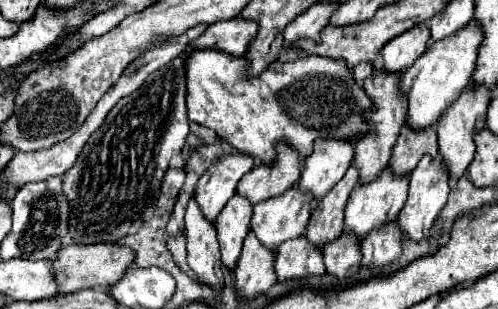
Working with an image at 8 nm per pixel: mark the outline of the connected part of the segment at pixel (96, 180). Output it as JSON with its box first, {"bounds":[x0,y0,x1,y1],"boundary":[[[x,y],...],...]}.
{"bounds":[63,16,255,244],"boundary":[[[241,16],[235,20],[223,20],[221,24],[211,24],[197,40],[193,40],[183,54],[175,60],[167,62],[163,68],[155,70],[131,96],[121,98],[111,112],[107,114],[105,122],[91,134],[91,140],[83,146],[73,168],[63,174],[63,194],[71,204],[69,216],[69,234],[75,244],[95,244],[95,242],[117,242],[119,238],[135,232],[139,224],[143,224],[145,210],[155,202],[155,192],[159,190],[163,176],[169,168],[169,160],[181,154],[185,138],[189,134],[189,120],[185,108],[187,96],[187,78],[185,78],[185,62],[195,50],[219,50],[229,52],[229,56],[243,56],[249,42],[255,36],[255,22],[247,22]]]}

